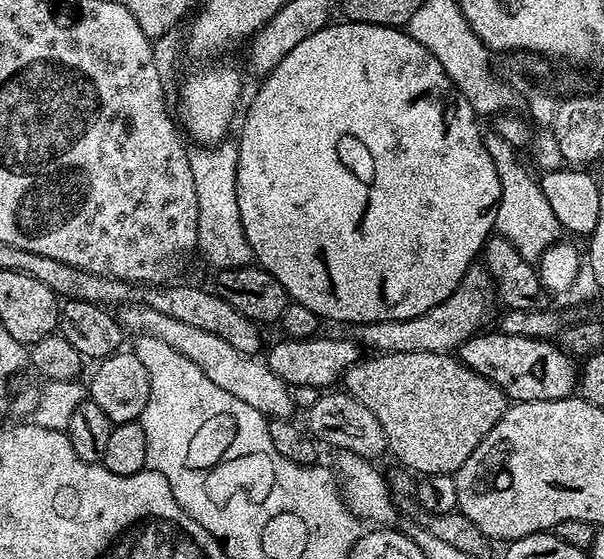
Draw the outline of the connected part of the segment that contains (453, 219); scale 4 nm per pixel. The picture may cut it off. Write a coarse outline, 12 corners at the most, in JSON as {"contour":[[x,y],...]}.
{"contour":[[347,19],[259,82],[253,258],[325,322],[414,319],[496,228],[474,107]]}

